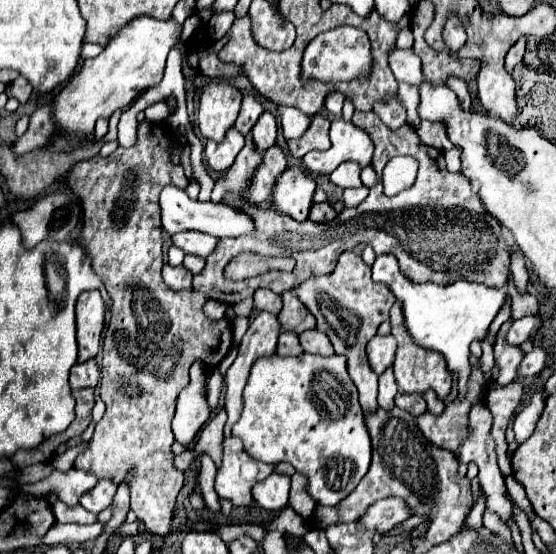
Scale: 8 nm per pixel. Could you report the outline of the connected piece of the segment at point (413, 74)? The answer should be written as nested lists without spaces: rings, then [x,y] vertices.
[[[393,49],[389,55],[389,67],[399,83],[407,83],[413,87],[419,87],[423,83],[421,59],[413,51]]]

